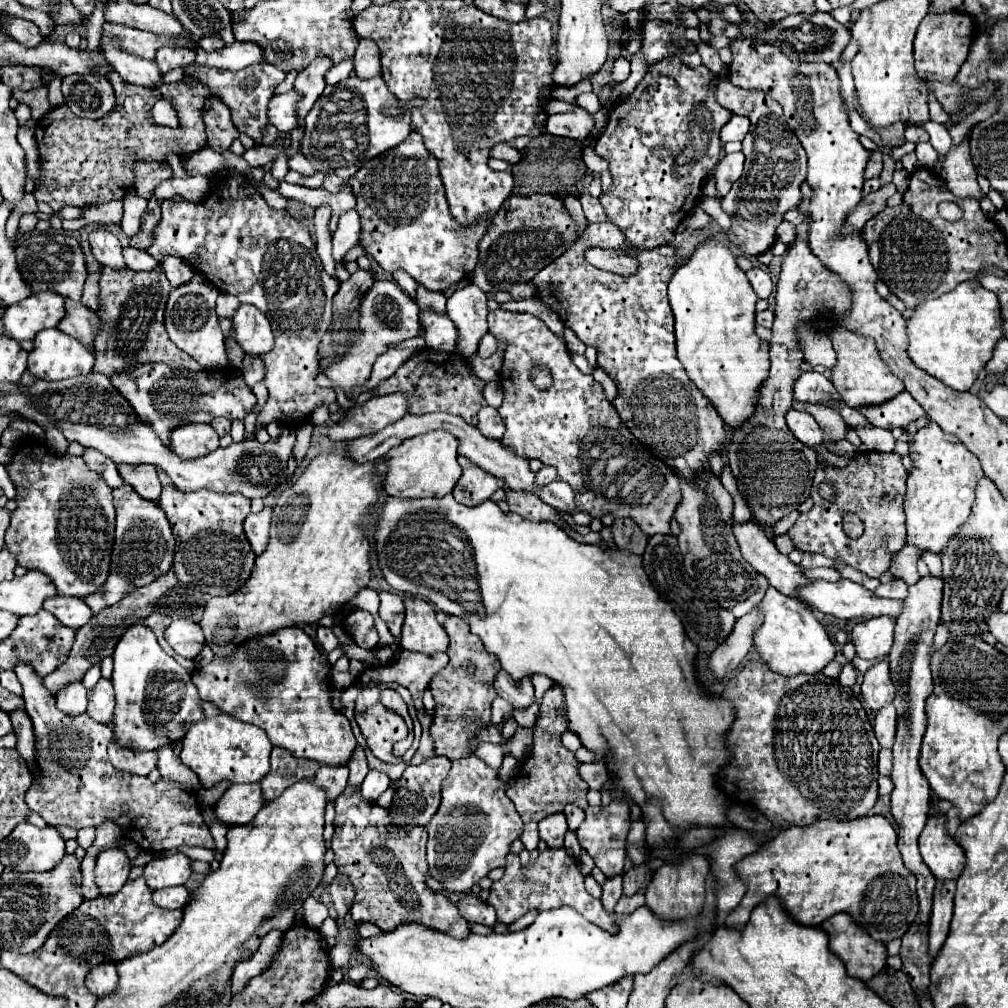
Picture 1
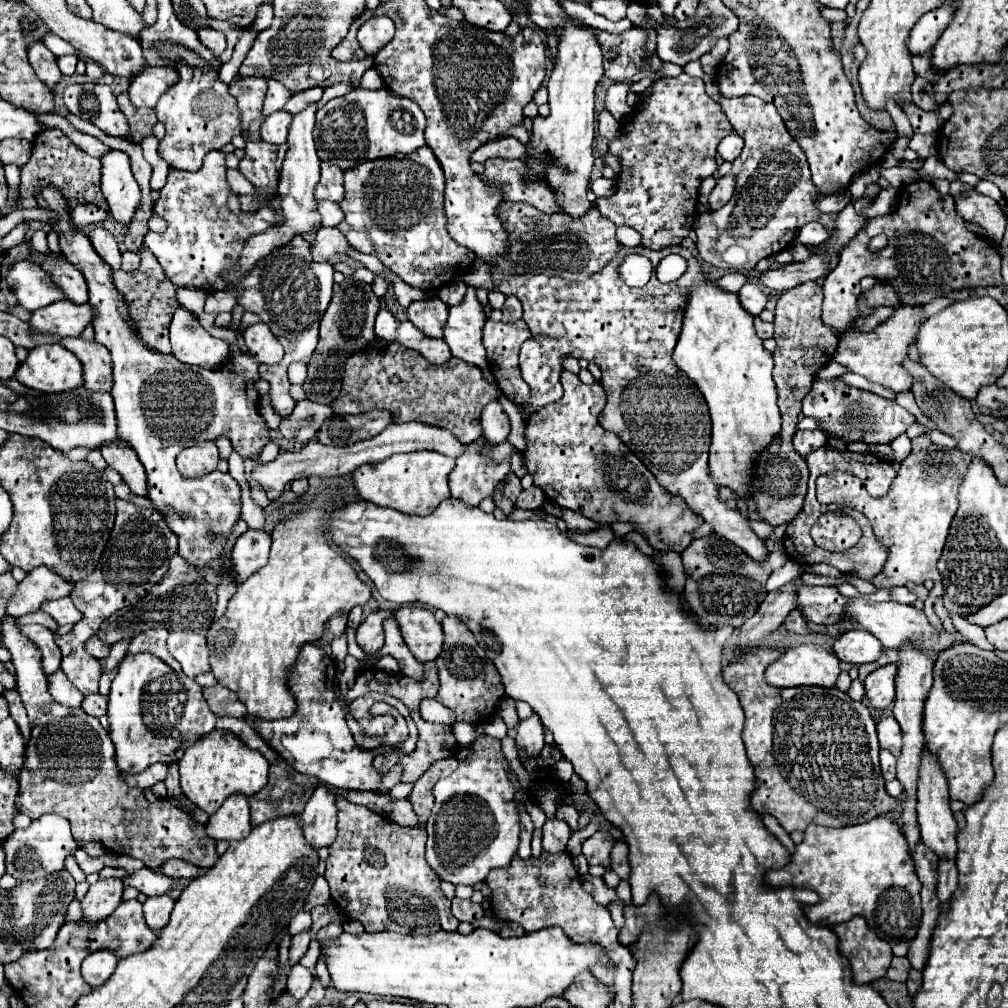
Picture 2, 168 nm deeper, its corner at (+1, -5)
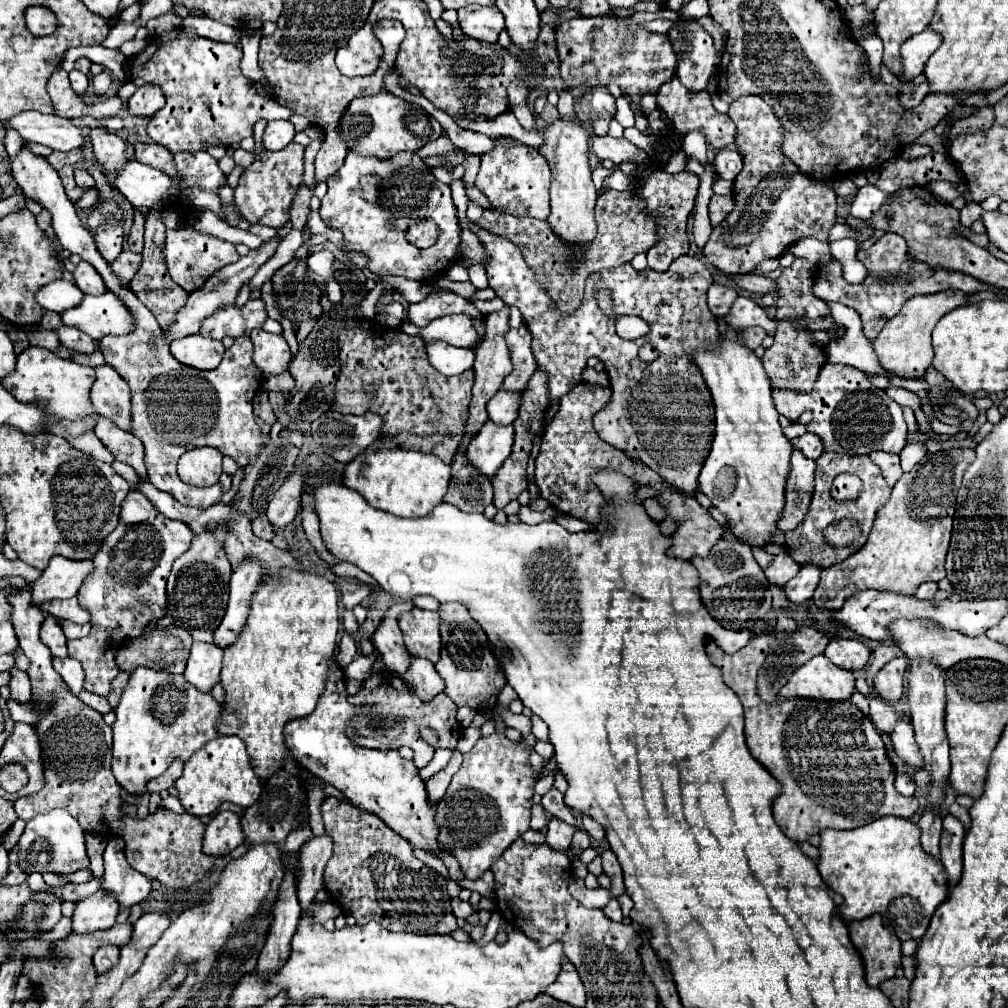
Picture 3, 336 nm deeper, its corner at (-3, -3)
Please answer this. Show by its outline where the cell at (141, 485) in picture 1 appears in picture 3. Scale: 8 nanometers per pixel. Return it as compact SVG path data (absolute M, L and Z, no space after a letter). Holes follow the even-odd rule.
M100 416L100 422L96 422L94 432L102 440L102 444L116 456L118 462L132 466L142 478L146 478L144 446L134 434L120 430L116 424L112 424L104 416Z

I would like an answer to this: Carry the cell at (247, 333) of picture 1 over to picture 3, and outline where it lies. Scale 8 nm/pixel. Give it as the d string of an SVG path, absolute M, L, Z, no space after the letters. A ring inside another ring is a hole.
M254 330L250 334L254 344L254 364L268 376L278 376L288 370L292 354L280 334L270 334L266 330Z

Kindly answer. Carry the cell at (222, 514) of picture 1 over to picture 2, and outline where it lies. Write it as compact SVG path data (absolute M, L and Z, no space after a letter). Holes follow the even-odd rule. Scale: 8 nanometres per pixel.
M44 188L38 194L38 206L46 208L46 210L52 210L52 212L56 212L60 216L60 222L56 226L52 226L52 228L56 232L60 232L62 254L86 278L88 294L90 294L88 304L94 310L92 326L94 326L94 332L96 332L96 342L104 344L110 350L112 364L114 364L112 366L112 376L114 376L112 398L114 398L114 404L116 404L118 436L120 436L120 440L130 444L130 448L138 454L140 462L146 468L146 474L148 474L148 498L152 500L154 510L158 510L164 516L170 530L180 538L178 554L186 562L196 566L196 570L200 572L200 576L206 582L210 582L214 586L220 586L222 578L226 578L228 582L234 582L232 566L228 570L222 570L222 562L224 562L226 542L228 542L228 538L232 534L234 524L240 518L240 486L228 472L222 473L217 470L208 474L208 476L202 476L202 478L184 478L178 472L174 460L176 460L178 452L188 446L188 440L200 440L200 434L208 434L208 440L214 440L220 434L224 434L224 436L230 438L234 450L238 450L242 456L248 456L248 458L258 454L268 444L268 440L270 440L268 428L262 422L262 416L258 412L258 392L254 390L254 380L258 378L258 362L252 356L242 354L238 348L232 348L230 358L228 358L228 362L224 366L220 366L216 370L206 370L206 368L198 368L198 366L188 366L188 364L176 360L174 356L160 356L158 352L146 348L136 338L132 326L128 324L128 310L126 310L124 298L120 298L120 292L116 292L116 288L114 288L112 268L96 254L90 240L82 232L72 228L70 212L66 210L66 200L60 196L60 192L56 188Z

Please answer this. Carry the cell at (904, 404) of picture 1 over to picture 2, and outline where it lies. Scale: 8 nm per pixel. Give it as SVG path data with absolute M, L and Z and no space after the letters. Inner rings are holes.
M816 380L812 384L812 390L802 402L804 416L812 416L820 420L820 428L830 434L842 438L846 444L862 440L866 444L890 444L896 436L904 434L906 428L910 428L916 418L904 410L896 400L880 398L872 392L864 392L858 388L852 388L844 384L842 380Z

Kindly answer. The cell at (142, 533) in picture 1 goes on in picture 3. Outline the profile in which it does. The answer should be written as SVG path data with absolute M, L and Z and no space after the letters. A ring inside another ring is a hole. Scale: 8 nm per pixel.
M130 492L124 498L120 524L116 526L116 530L112 534L108 534L104 538L104 544L100 546L100 550L92 558L94 560L94 571L84 580L76 595L80 605L91 614L92 632L86 638L67 641L68 654L82 662L82 668L86 672L84 688L88 692L94 692L98 696L108 696L110 682L120 672L116 662L114 662L116 652L130 638L138 638L148 624L166 616L166 580L168 580L172 562L190 548L192 538L194 538L194 534L184 522L170 520L164 514L156 512L156 508L150 504L150 500L144 494Z

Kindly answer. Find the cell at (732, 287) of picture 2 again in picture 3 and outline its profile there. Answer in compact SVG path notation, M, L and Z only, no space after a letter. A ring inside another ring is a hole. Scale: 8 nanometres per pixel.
M712 284L708 290L708 308L712 310L712 314L716 318L724 318L730 312L732 302L736 300L736 292L732 288L720 286L720 284Z

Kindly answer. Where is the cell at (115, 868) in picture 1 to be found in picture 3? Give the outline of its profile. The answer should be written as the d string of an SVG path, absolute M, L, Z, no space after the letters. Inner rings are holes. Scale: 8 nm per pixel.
M98 890L90 898L82 900L74 908L72 916L72 932L84 934L94 930L106 930L116 924L118 916L118 902L112 894Z

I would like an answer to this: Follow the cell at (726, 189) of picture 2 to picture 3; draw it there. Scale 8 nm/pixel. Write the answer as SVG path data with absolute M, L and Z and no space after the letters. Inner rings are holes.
M712 196L710 200L710 222L712 226L718 226L734 208L732 196Z

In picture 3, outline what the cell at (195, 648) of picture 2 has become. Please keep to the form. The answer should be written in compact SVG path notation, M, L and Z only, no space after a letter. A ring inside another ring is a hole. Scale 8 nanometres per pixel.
M194 642L190 658L186 662L184 678L200 692L210 692L220 682L220 670L222 670L222 650L214 644Z

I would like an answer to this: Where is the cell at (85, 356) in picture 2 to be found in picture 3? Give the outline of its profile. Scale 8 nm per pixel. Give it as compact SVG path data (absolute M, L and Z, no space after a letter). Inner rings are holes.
M110 366L96 368L96 382L90 392L92 404L98 414L110 418L118 428L132 432L130 416L130 390L120 374Z

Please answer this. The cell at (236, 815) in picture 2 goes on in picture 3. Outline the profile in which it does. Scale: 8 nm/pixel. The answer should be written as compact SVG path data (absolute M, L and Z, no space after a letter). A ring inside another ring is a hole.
M234 812L216 814L206 826L202 852L208 856L226 856L236 846L244 844L244 832L240 828L240 816Z

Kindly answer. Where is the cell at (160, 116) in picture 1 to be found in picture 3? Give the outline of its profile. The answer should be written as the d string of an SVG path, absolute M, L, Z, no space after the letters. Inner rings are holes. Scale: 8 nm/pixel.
M182 28L170 30L164 36L152 40L140 54L136 54L130 60L130 78L136 86L144 84L156 84L162 88L166 106L158 110L156 116L152 116L148 124L148 136L152 142L166 146L170 152L200 152L206 150L208 144L214 146L230 146L240 142L242 138L252 136L254 124L264 118L264 120L288 120L292 112L284 106L280 106L274 98L260 96L254 88L254 80L246 78L240 70L240 60L242 60L242 50L234 44L222 44L222 42L212 42L208 38L200 38L192 32L186 32Z

